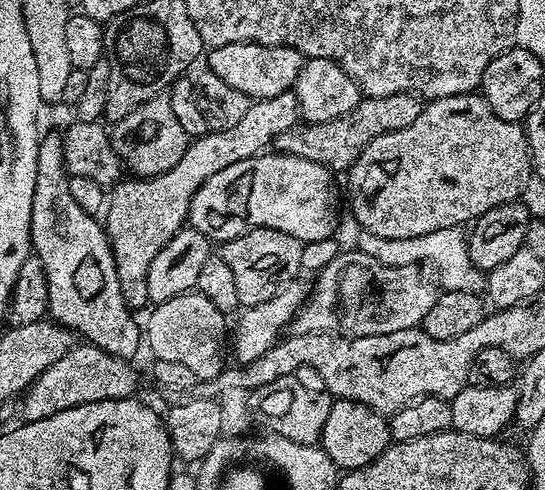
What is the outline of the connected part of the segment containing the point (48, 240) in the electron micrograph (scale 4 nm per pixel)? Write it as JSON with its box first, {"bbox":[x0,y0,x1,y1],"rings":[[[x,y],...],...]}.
{"bbox":[30,132,144,361],"rings":[[[55,132],[41,139],[38,143],[38,155],[36,156],[36,192],[32,192],[32,214],[30,220],[30,244],[32,247],[33,257],[40,260],[40,264],[43,266],[43,270],[46,273],[47,278],[47,313],[49,317],[61,324],[64,327],[68,327],[74,331],[79,337],[82,337],[87,343],[92,343],[98,349],[125,361],[133,361],[134,356],[137,354],[140,344],[142,345],[144,340],[144,334],[140,322],[136,322],[137,318],[130,307],[126,304],[124,296],[122,295],[122,289],[120,288],[120,276],[116,272],[116,264],[114,263],[114,257],[110,251],[110,242],[106,238],[106,231],[103,223],[99,221],[95,215],[84,212],[76,200],[72,200],[72,192],[68,189],[71,175],[66,173],[66,165],[64,164],[64,152],[62,151],[62,135]]]}

